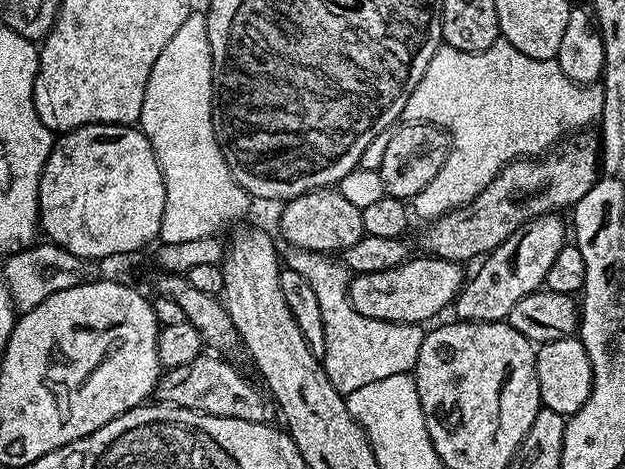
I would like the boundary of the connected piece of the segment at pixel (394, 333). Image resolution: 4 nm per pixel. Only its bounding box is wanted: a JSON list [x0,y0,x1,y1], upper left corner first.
[287,251,426,396]

